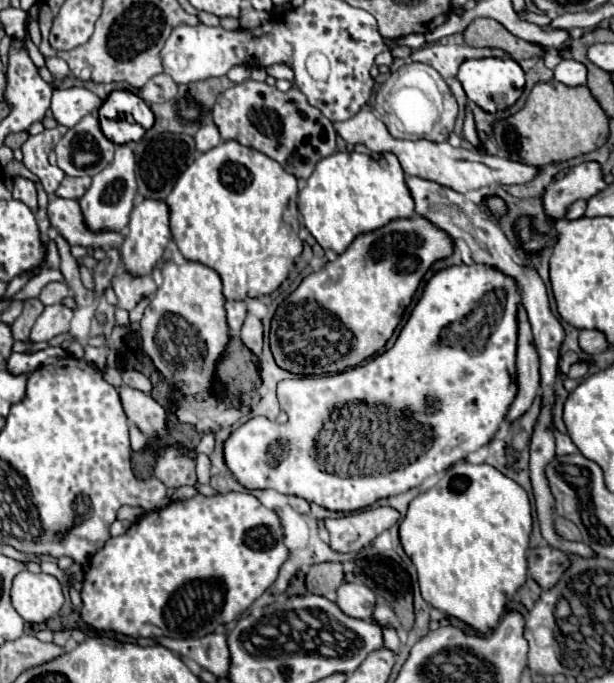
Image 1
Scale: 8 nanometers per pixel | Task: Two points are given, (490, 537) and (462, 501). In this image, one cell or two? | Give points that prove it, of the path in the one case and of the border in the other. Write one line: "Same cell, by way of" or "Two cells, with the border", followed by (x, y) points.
Same cell, by way of (471, 520)

